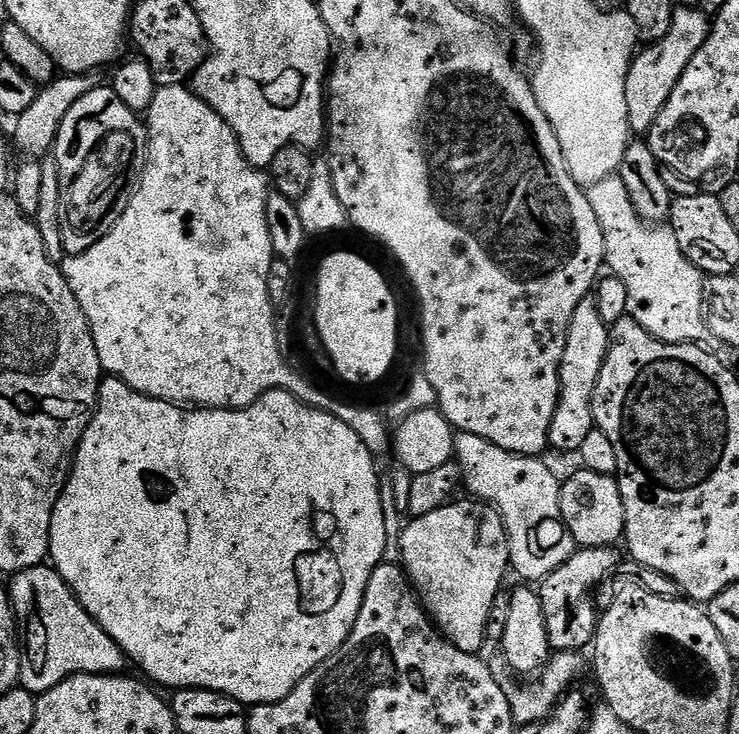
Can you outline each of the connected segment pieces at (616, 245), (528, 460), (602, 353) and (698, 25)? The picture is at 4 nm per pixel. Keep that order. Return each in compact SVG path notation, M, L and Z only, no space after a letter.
M619 175L602 178L602 182L587 185L588 201L594 210L594 218L598 218L598 226L602 226L604 239L604 259L611 275L622 278L626 285L626 302L628 315L642 330L646 330L655 340L667 344L698 344L708 346L714 337L710 334L708 323L704 321L704 282L705 273L696 268L682 254L682 246L678 246L678 238L674 238L671 227L657 226L648 223L634 210L634 202L630 202L630 194L620 181Z
M469 432L454 440L454 460L462 473L462 484L475 499L493 505L508 531L510 568L524 582L539 582L577 551L576 539L560 519L561 481L535 456L519 456L494 446L486 438Z
M589 298L578 302L578 306L574 306L574 314L566 330L566 350L562 350L560 397L554 410L554 418L550 422L548 439L553 449L557 448L560 452L572 452L572 454L579 453L582 441L590 435L590 430L594 427L592 418L594 386L598 386L598 374L602 374L609 343L610 326L602 322L595 299Z
M677 7L672 13L670 30L664 38L651 43L648 48L637 53L627 72L626 106L629 131L636 136L647 135L651 131L662 106L669 101L670 94L685 72L690 59L705 44L709 36L711 21L700 9Z

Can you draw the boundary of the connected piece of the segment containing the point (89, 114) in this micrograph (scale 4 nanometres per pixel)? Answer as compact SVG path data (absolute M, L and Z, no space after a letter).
M111 86L95 88L70 106L54 149L60 171L62 246L67 255L90 250L122 218L122 210L126 210L140 181L147 153L145 121L124 105Z

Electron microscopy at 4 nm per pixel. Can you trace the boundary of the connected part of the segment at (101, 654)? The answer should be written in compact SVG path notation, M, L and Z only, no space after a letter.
M51 566L22 570L11 577L12 609L22 625L19 687L37 694L58 686L74 674L116 674L126 664L124 651L94 622L70 586Z

